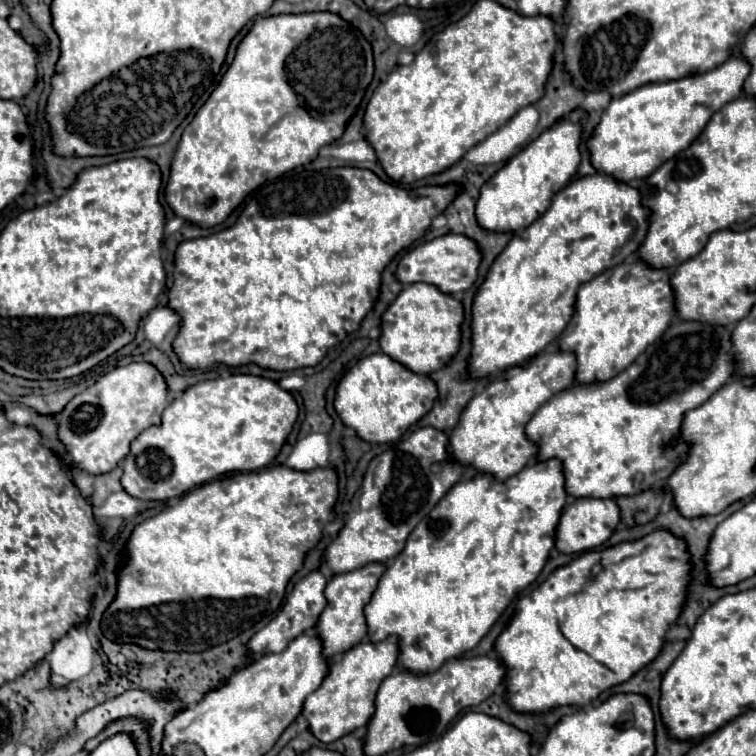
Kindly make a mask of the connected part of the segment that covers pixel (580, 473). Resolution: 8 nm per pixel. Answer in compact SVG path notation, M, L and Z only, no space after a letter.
M673 319L669 329L653 343L647 347L645 353L641 353L631 365L629 369L621 371L621 375L617 375L615 379L611 379L609 383L599 383L599 385L573 385L557 395L553 395L553 399L549 399L539 411L537 415L533 415L533 419L527 423L525 427L525 435L529 441L533 441L537 445L537 461L547 461L547 459L559 459L563 463L563 475L565 475L565 491L567 495L581 499L581 497L593 497L593 499L615 499L621 495L637 495L641 491L647 489L657 489L663 485L663 481L675 471L677 463L681 463L685 459L687 447L669 447L669 441L673 437L677 437L679 427L681 427L681 419L687 411L699 407L701 403L705 403L719 387L723 387L731 377L733 377L733 359L729 359L729 349L731 349L731 331L725 327L713 327L709 323L685 323L681 319Z

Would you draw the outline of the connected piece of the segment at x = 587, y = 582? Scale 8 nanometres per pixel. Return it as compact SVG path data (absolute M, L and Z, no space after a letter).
M653 531L633 543L589 551L553 571L535 591L517 601L511 623L493 643L499 661L505 665L505 703L515 713L535 715L563 705L587 705L605 689L627 681L659 655L665 631L681 613L689 571L689 551L669 531Z

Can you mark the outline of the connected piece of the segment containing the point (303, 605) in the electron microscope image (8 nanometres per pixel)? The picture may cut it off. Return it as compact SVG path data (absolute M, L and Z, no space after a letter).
M311 571L309 575L305 575L295 587L293 591L285 597L285 603L283 603L283 609L279 611L279 615L269 623L265 625L261 631L257 631L249 643L247 643L247 651L257 657L257 655L265 655L265 653L277 653L277 651L283 651L287 647L289 641L297 639L301 633L309 631L315 627L321 611L325 609L325 583L327 579L323 577L321 571Z

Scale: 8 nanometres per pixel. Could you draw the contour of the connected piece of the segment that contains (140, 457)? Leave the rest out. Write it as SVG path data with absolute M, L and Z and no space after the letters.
M232 374L229 377L219 377L219 379L211 379L211 381L201 381L193 387L189 387L184 391L183 395L174 398L174 400L167 405L167 409L163 411L161 415L161 423L155 425L155 427L149 427L145 429L133 443L131 443L131 449L123 461L123 475L121 475L121 485L125 489L125 493L129 493L131 497L137 497L137 499L143 499L143 501L165 501L165 499L171 499L171 497L179 497L187 491L191 491L193 487L199 487L203 483L209 483L225 473L233 473L233 471L257 471L257 469L263 469L267 467L279 453L279 449L283 447L287 435L291 433L293 429L293 423L297 419L297 403L293 399L293 395L290 392L283 390L279 387L277 382L266 379L259 376L247 375L247 374Z

